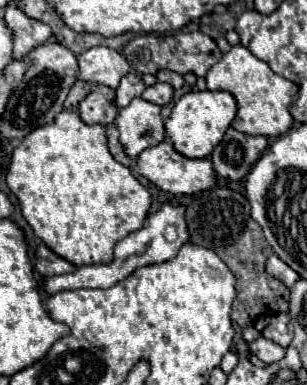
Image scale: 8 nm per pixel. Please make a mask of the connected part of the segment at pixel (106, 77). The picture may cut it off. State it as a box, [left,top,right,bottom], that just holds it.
[78,46,130,88]

